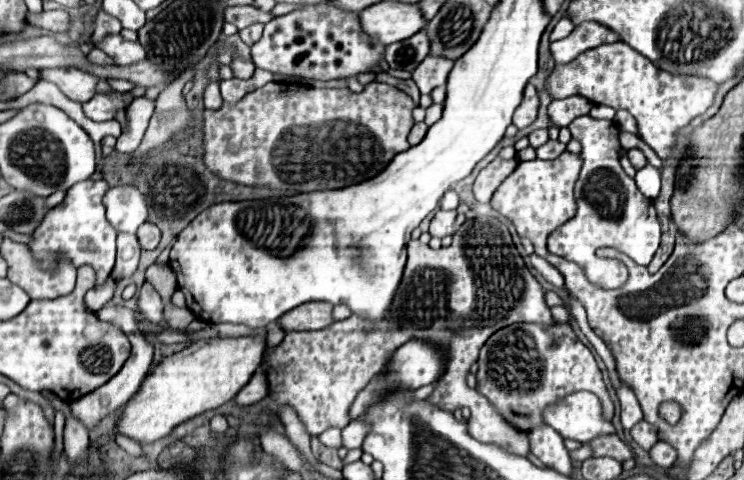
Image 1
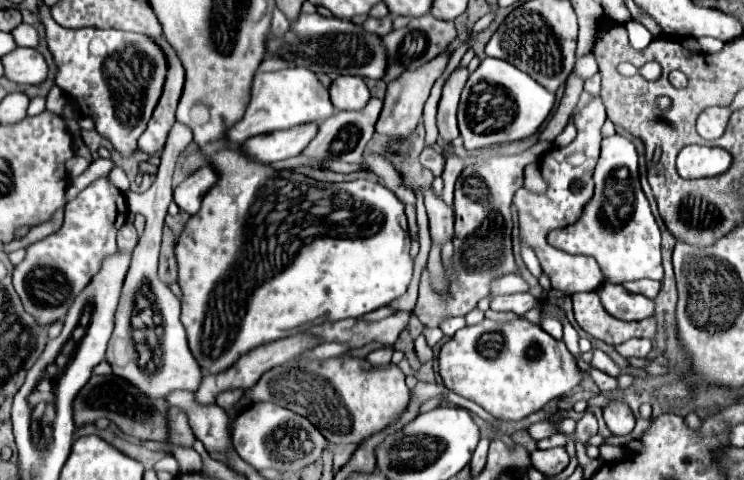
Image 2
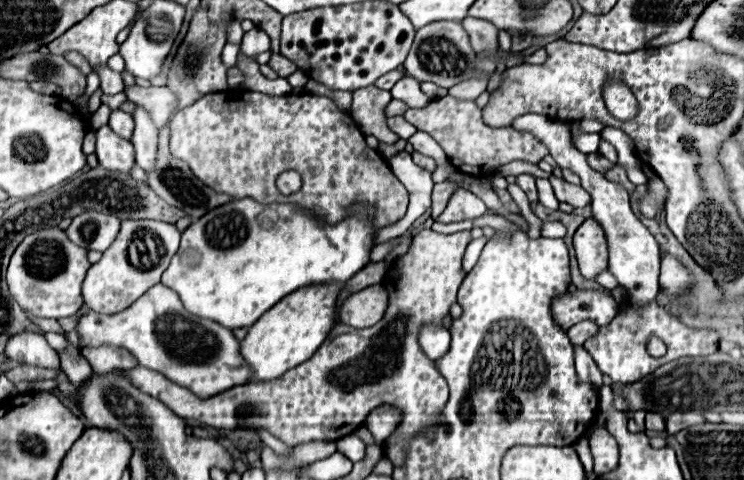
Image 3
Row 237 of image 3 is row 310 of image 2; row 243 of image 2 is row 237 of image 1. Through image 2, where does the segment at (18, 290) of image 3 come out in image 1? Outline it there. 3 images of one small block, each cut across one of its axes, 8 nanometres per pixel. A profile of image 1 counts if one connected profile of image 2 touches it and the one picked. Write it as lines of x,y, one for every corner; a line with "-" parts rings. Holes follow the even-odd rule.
86,180
74,184
66,192
66,198
62,204
52,208
38,230
34,232
34,242
30,242
30,248
38,260
42,260
44,268
54,266
54,254
62,252
66,258
72,260
72,264
78,268
82,264
90,264
96,270
96,264
114,264
116,260
116,230
106,220
106,208
104,208
104,194
108,192
108,182
104,180

